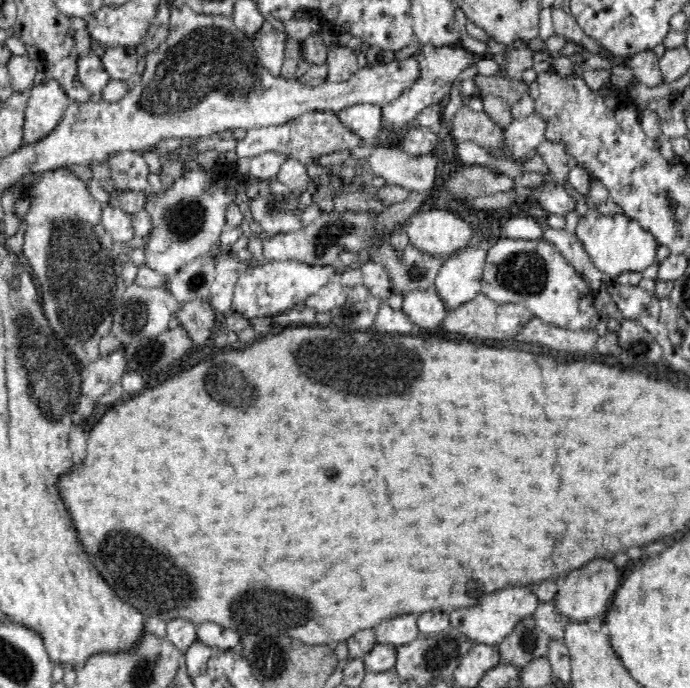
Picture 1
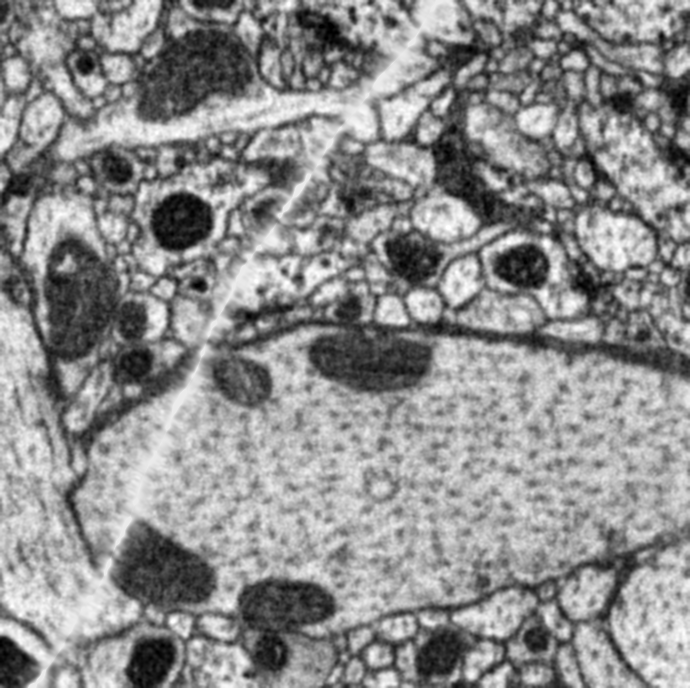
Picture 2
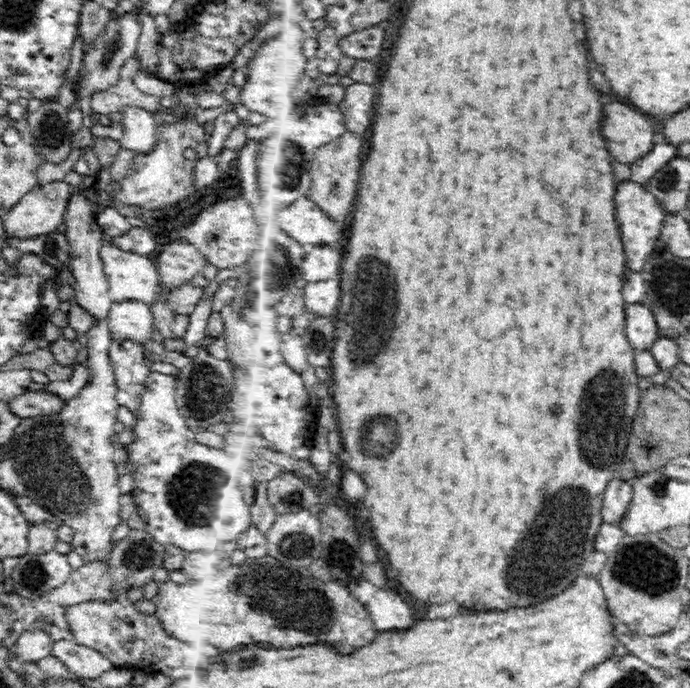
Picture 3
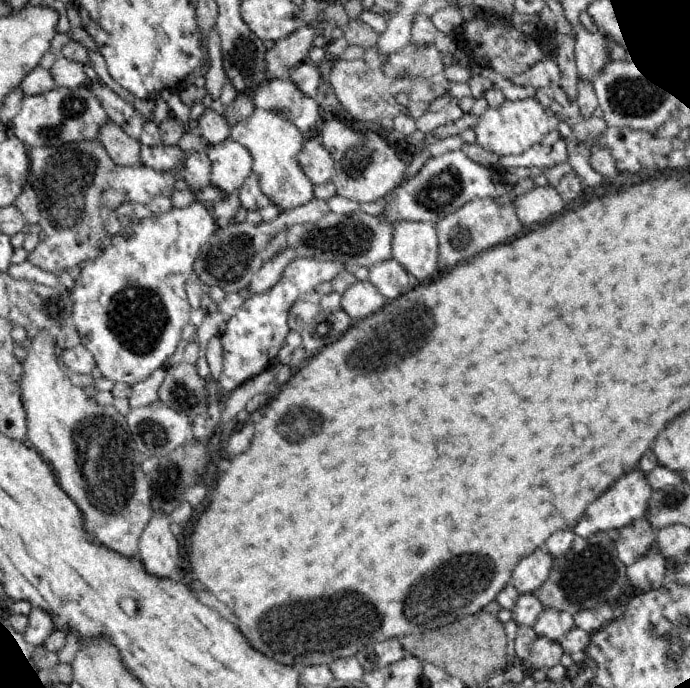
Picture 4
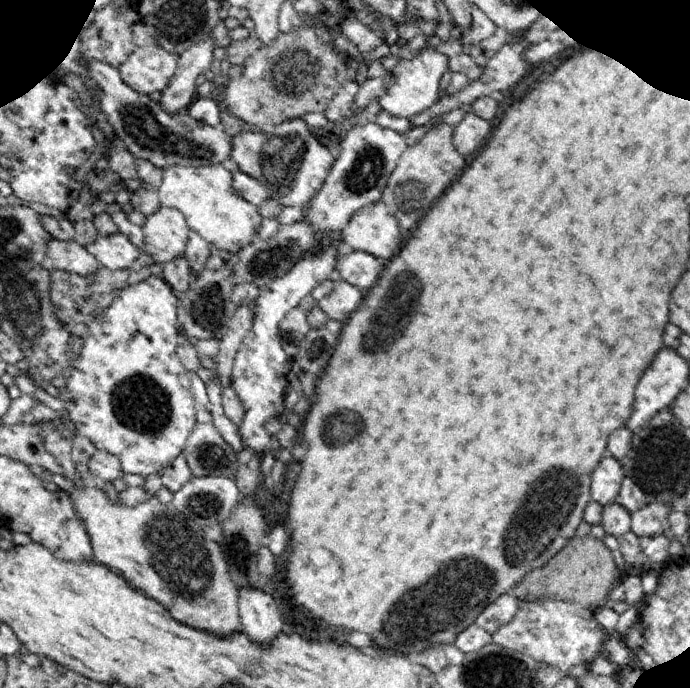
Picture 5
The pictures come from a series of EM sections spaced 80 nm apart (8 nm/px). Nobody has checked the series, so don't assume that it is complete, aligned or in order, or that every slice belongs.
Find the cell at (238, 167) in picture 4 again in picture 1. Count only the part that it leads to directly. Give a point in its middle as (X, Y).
(364, 121)

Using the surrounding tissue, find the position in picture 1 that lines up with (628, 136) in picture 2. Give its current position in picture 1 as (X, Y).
(625, 141)

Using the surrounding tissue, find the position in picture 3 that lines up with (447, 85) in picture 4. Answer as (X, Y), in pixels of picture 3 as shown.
(203, 108)

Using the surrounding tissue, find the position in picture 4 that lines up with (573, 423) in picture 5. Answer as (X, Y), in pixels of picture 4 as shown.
(522, 508)

